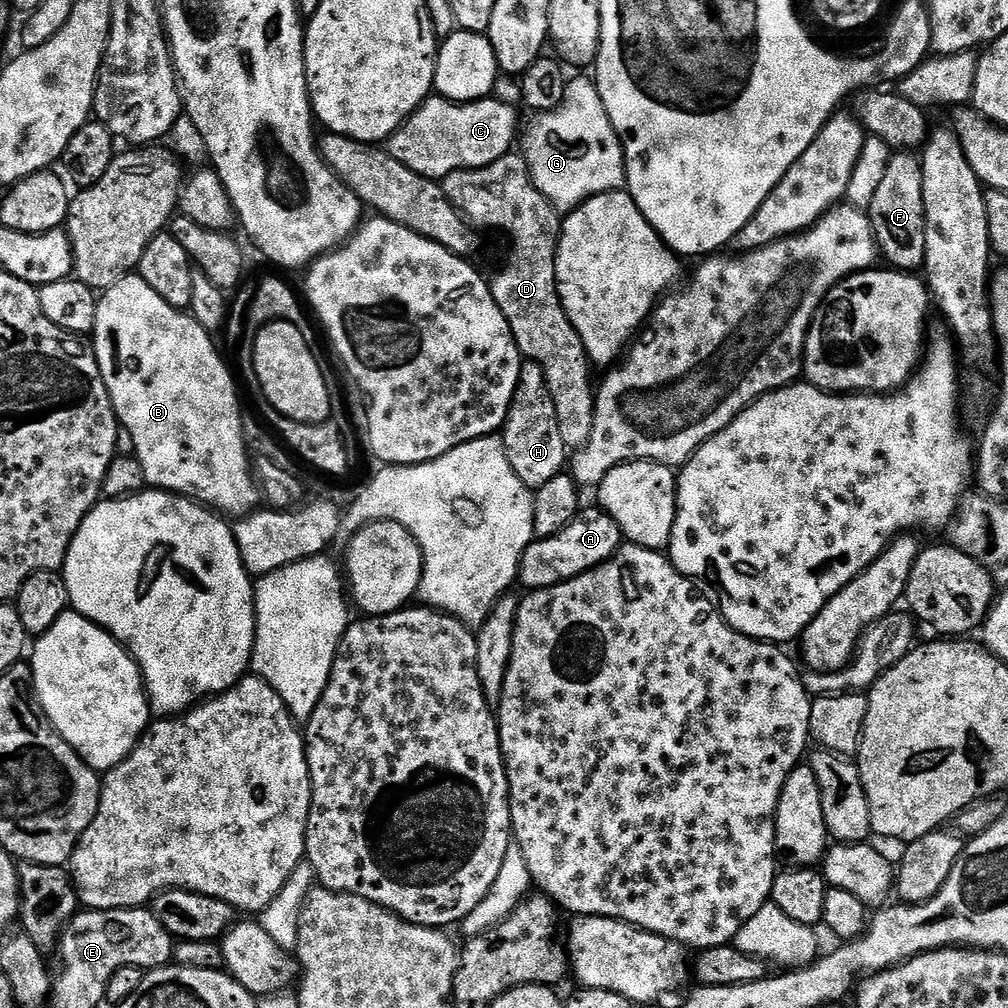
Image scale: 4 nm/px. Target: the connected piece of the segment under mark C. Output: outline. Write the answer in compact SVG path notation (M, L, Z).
M439 94L429 95L428 99L388 137L386 151L402 166L410 166L418 174L431 180L443 181L444 177L459 168L481 168L513 151L512 143L517 143L516 112L504 100L485 98L471 100L468 103L456 103Z

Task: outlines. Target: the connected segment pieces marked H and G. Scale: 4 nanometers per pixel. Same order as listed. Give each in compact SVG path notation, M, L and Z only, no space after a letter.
M525 359L521 363L518 386L514 390L512 405L502 429L502 439L506 458L510 466L514 466L514 474L522 478L527 488L541 488L546 482L550 482L550 478L565 471L566 449L562 434L558 431L558 418L554 402L550 398L546 374L542 366L538 366L533 360Z
M584 74L577 76L580 76L577 80L569 79L565 83L562 102L554 110L539 113L536 121L529 126L528 133L522 136L522 155L528 163L532 184L561 214L571 212L591 196L623 189L626 184L624 147L620 145L618 134L610 122L610 114L606 114L606 106L602 106L602 94L598 94L595 79L588 77L587 80Z

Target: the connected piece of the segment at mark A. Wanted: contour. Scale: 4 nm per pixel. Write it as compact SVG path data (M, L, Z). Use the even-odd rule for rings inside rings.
M599 506L585 507L577 512L573 520L568 523L558 534L533 539L520 559L519 583L525 584L525 589L535 590L549 588L569 580L575 576L581 576L605 564L612 559L612 555L620 549L622 533L620 527L610 518L610 514Z

